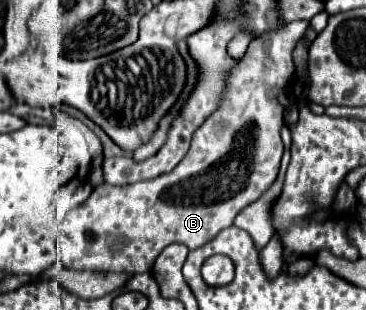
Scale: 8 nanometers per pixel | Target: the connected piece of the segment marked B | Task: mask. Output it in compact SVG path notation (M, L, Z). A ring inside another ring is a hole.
M295 20L289 22L285 28L281 28L279 32L269 32L267 36L255 38L249 44L249 50L245 54L245 58L241 60L241 64L235 68L235 72L231 72L229 80L227 80L227 100L223 100L223 108L217 108L195 132L193 132L193 140L191 140L191 150L187 152L187 156L169 172L163 176L157 176L153 180L147 182L137 182L137 184L129 184L129 186L109 186L109 184L101 184L93 190L93 194L79 204L77 208L73 208L67 218L61 222L59 228L59 238L57 238L57 248L61 252L61 264L69 270L91 270L91 272L123 272L123 274L143 274L143 272L151 272L155 258L161 254L161 250L169 244L185 244L189 250L201 248L205 246L209 240L213 240L223 228L229 228L235 220L235 216L249 204L253 204L255 200L261 198L261 194L265 190L271 188L271 184L275 182L277 174L279 174L279 164L281 164L281 156L283 156L283 142L279 136L279 130L285 126L283 122L283 106L277 102L277 94L283 90L283 86L287 86L291 82L293 76L293 60L291 60L291 48L295 44L289 44L289 40L297 40L299 36L305 34L309 26L309 20Z

